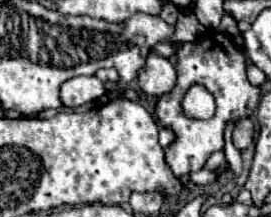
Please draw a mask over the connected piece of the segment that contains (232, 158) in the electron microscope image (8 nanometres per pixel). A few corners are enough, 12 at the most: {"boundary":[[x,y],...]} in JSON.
{"boundary":[[235,121],[224,130],[224,153],[234,175],[242,172],[241,151],[232,142]]}

